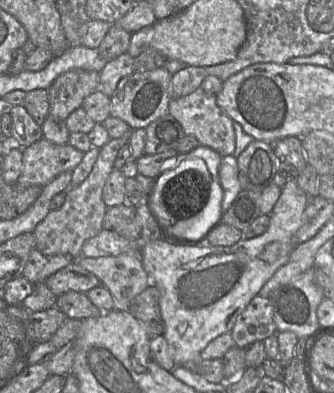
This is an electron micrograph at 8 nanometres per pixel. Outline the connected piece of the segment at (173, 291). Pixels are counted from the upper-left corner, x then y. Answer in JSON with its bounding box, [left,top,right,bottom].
[140,180,309,366]

